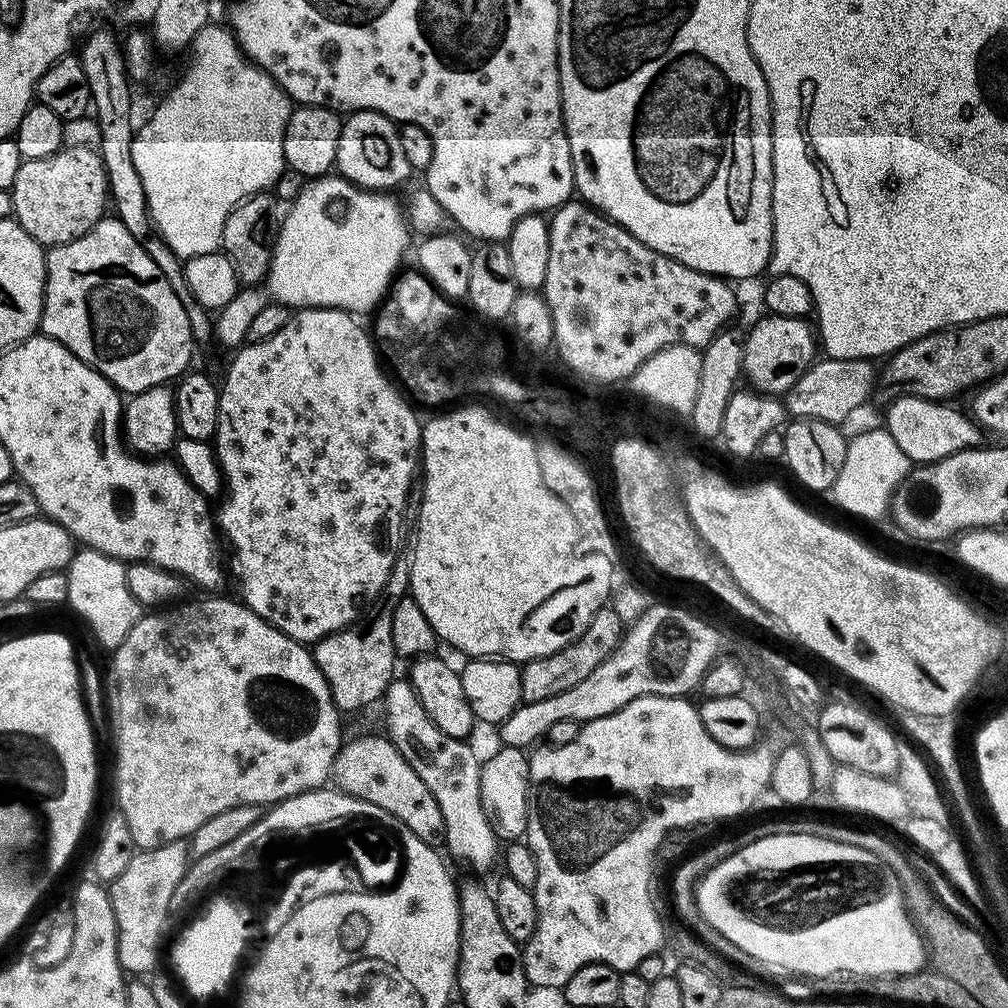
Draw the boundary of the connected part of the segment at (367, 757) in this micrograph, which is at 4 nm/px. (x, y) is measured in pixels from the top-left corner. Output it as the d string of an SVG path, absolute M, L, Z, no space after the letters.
M387 735L358 736L349 744L347 741L336 755L334 784L340 791L354 798L382 806L382 810L386 810L393 821L410 826L410 830L414 830L414 834L418 834L418 838L422 838L422 842L430 847L439 849L445 843L442 812L438 802Z

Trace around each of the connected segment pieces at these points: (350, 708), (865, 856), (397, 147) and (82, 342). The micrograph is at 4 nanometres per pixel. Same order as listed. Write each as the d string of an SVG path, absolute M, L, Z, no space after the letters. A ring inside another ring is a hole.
M397 559L386 586L367 609L368 617L366 612L355 624L316 641L311 649L318 670L322 670L330 686L330 694L341 713L348 714L359 708L370 707L376 699L379 701L385 695L388 684L394 679L392 671L396 668L398 657L394 650L394 638L390 638L390 618L394 618L394 606L398 606L398 602L409 595L411 587L412 570L409 561Z
M774 834L766 838L758 838L742 850L722 858L722 862L713 864L709 872L700 877L694 885L696 905L702 918L712 927L713 932L722 934L738 950L746 950L746 954L754 954L761 965L772 968L785 968L788 972L801 972L804 976L832 976L835 972L849 972L855 978L871 978L874 976L909 976L911 972L919 972L926 964L926 940L918 931L908 909L903 902L903 892L900 884L891 872L882 871L878 858L868 850L858 850L858 846L850 846L846 842L834 842L827 836L814 834ZM848 864L860 864L851 872Z
M353 112L340 125L335 171L352 184L369 190L396 190L414 176L402 151L397 121L380 112ZM348 119L348 120L347 120Z
M103 218L76 241L49 247L46 252L48 280L44 283L44 309L39 331L54 338L78 359L98 370L121 394L135 394L159 384L167 385L189 371L192 360L190 318L166 274L122 222Z

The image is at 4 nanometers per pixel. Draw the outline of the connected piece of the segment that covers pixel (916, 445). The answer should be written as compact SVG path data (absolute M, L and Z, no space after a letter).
M907 394L897 397L889 406L882 424L913 465L933 464L942 458L950 458L950 454L967 448L978 448L985 443L985 433L967 411L959 412L958 409L951 408L951 403L939 400L927 400Z

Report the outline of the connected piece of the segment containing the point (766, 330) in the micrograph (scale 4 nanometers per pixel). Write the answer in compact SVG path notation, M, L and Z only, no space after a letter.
M771 314L764 317L743 337L744 357L741 362L742 376L749 380L755 391L777 398L783 397L802 378L802 374L817 359L818 336L808 325L807 319L782 318Z

